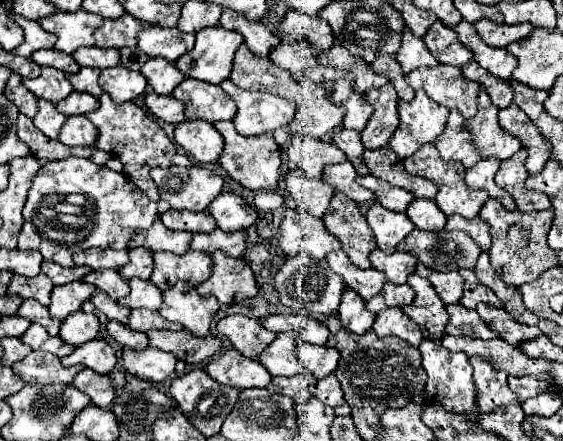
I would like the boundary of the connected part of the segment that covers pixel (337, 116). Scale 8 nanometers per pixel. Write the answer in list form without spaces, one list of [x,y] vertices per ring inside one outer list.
[[[244,43],[238,47],[234,55],[234,67],[230,73],[230,81],[242,89],[252,89],[252,91],[268,91],[278,97],[284,97],[296,105],[296,119],[288,125],[290,135],[310,135],[310,137],[324,137],[328,131],[336,129],[342,125],[344,119],[344,107],[338,103],[330,101],[330,95],[326,91],[324,83],[314,83],[310,79],[292,79],[292,75],[286,69],[280,69],[270,61],[270,57],[258,57],[254,55]]]

